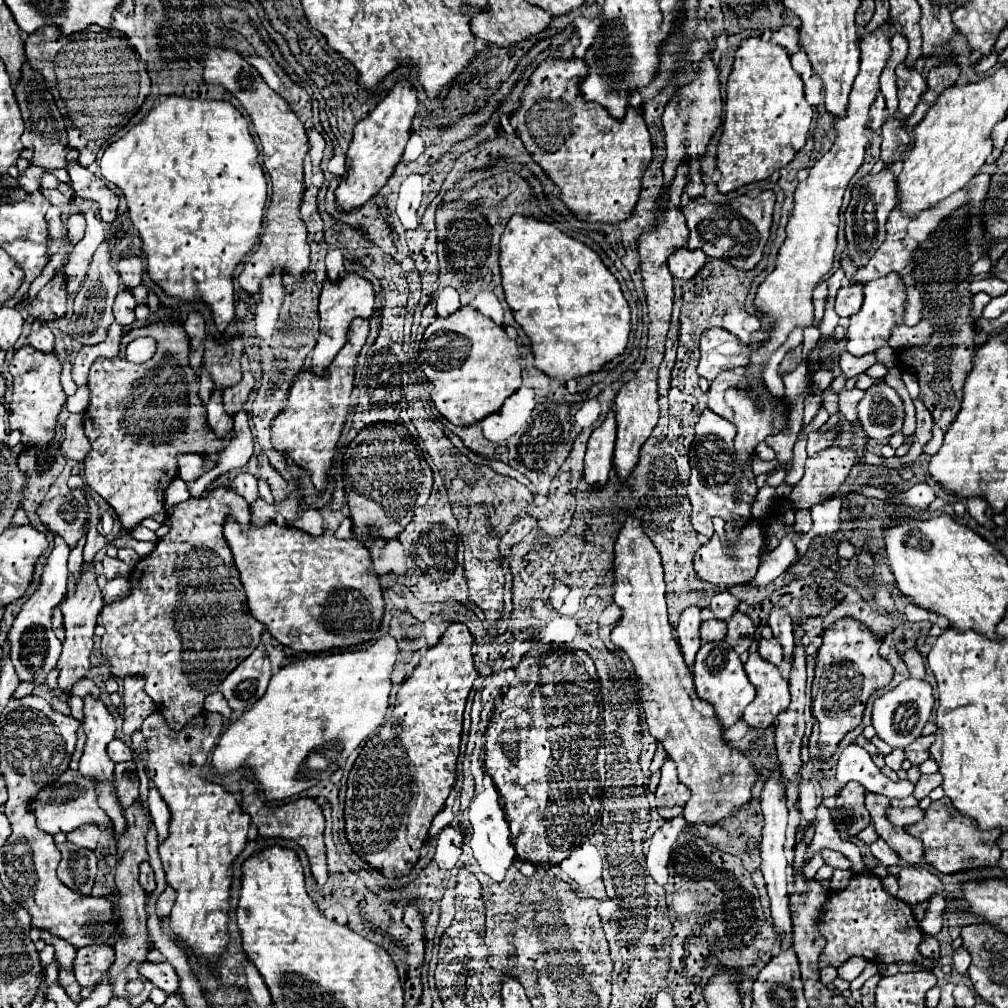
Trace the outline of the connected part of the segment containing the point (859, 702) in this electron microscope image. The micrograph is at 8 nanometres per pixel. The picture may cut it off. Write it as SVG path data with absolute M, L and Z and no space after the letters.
M842 618L840 622L834 622L826 632L824 632L824 644L818 650L818 664L816 664L816 676L812 682L812 714L818 720L818 728L812 728L810 734L810 758L812 760L828 760L830 756L834 756L840 740L854 730L856 726L860 726L862 716L864 716L864 708L868 698L880 690L886 688L894 676L894 668L878 656L878 648L880 648L880 640L872 638L870 630L864 630L864 626L860 626L860 622L856 622L854 618Z

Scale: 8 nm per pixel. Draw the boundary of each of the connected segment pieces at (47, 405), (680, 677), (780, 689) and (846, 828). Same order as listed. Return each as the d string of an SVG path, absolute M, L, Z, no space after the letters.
M24 346L16 350L16 354L10 360L14 392L10 402L8 424L10 424L10 430L20 430L22 434L20 444L24 446L24 450L34 450L40 472L46 472L48 462L52 460L46 450L50 442L54 440L56 416L66 402L66 394L60 386L60 372L62 372L62 364L58 362L56 354L40 354L38 350L32 350L32 346Z
M628 518L618 534L614 570L614 602L624 614L610 638L632 660L650 734L662 742L668 756L676 762L680 782L692 792L692 798L684 806L686 824L716 824L750 802L750 790L758 774L742 752L732 750L722 740L722 728L716 722L712 706L696 698L692 674L684 666L680 646L672 638L660 554L636 518Z
M752 652L748 656L744 670L748 674L748 680L756 688L754 702L744 710L744 722L752 728L768 728L772 726L776 716L788 708L788 680L782 678L780 670L774 664L760 658L758 652Z
M848 782L840 790L836 798L836 806L832 810L832 820L838 832L856 836L870 824L870 814L864 806L864 796L866 790L858 782Z

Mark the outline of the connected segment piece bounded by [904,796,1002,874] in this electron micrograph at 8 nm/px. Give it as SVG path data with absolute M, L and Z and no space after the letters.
M944 796L942 800L936 800L926 810L924 818L916 824L904 826L908 834L922 840L924 844L924 860L928 866L932 866L940 874L956 874L964 870L976 870L976 868L992 868L998 864L1002 850L998 848L1000 830L982 832L976 830L976 824L970 818L964 818L958 814L958 810L948 802Z

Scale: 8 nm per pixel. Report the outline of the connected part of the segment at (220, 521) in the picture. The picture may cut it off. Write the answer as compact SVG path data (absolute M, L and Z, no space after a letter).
M216 488L206 498L186 500L174 506L170 516L170 532L158 540L156 548L142 558L132 570L132 592L128 598L106 604L100 612L98 624L106 630L102 636L102 654L110 660L110 670L118 678L142 676L146 680L146 694L158 706L172 730L182 730L190 718L202 712L204 698L214 694L224 678L244 660L244 652L230 652L238 648L254 650L260 644L264 626L250 614L246 592L240 582L232 550L224 538L224 522L234 518L242 530L250 528L250 506L232 488Z

